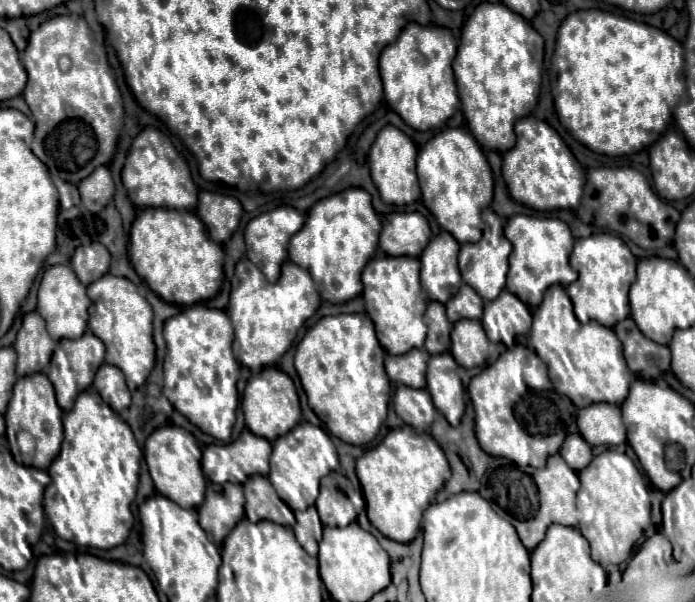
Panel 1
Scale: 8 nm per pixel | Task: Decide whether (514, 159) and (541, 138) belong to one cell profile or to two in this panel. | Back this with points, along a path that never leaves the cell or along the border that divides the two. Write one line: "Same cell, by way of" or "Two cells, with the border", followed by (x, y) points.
Same cell, by way of (529, 149)

